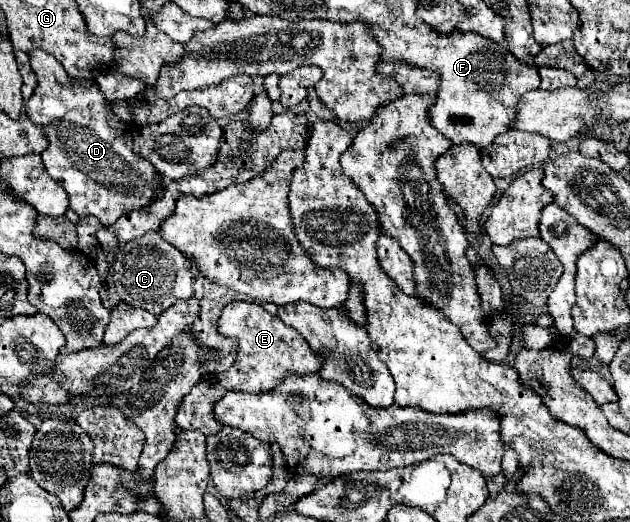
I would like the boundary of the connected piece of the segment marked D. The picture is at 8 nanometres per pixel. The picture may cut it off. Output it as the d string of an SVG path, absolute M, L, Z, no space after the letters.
M31 50L29 58L31 58L31 66L33 66L37 78L39 78L37 80L39 84L37 84L35 94L25 104L25 114L31 118L31 122L43 126L43 130L47 134L49 146L43 150L41 158L43 158L43 164L45 164L45 170L49 172L49 176L67 190L69 202L71 202L69 208L79 216L89 216L89 214L97 216L105 226L109 226L119 216L153 202L157 198L155 182L159 180L159 174L155 172L151 162L133 154L131 126L127 126L123 120L119 120L109 110L107 98L103 96L99 86L93 80L71 78L63 70L63 66L59 66L59 62L51 54L45 54L43 50Z

